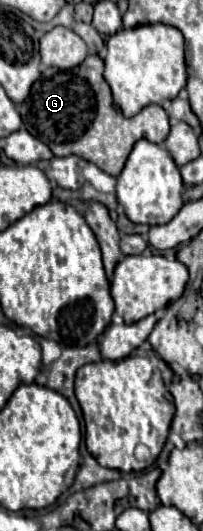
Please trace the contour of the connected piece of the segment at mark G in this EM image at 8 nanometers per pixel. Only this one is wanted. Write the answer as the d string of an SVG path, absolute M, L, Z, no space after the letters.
M88 55L78 67L60 71L44 69L32 85L30 97L18 105L24 127L30 135L44 141L56 157L78 155L110 175L120 175L136 141L148 139L162 143L170 133L168 115L160 105L148 105L134 117L124 117L114 105L110 85L102 77L104 61L98 55Z

